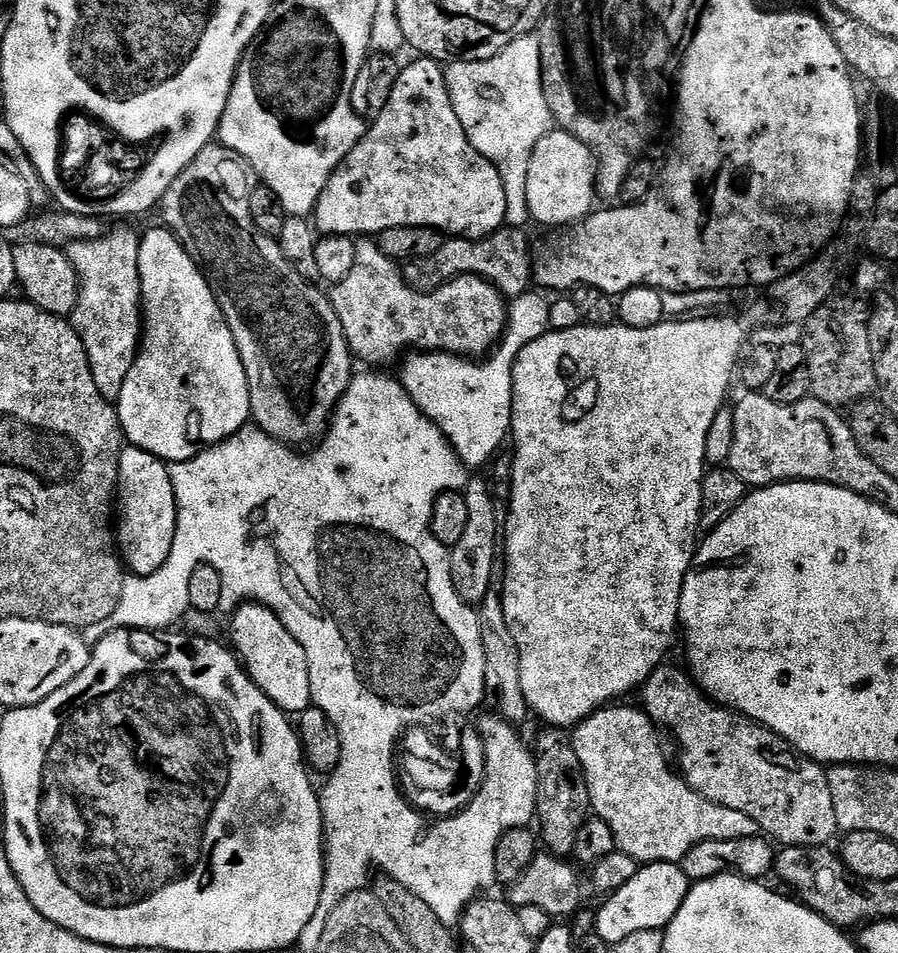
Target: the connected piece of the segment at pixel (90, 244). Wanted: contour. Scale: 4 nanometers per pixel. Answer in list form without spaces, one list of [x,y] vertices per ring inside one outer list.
[[[107,232],[94,240],[79,240],[69,244],[66,251],[80,280],[78,302],[72,311],[70,323],[84,347],[88,365],[94,374],[94,386],[98,386],[104,400],[115,402],[122,394],[126,374],[130,374],[130,366],[136,360],[142,335],[138,278],[140,242],[137,233]]]

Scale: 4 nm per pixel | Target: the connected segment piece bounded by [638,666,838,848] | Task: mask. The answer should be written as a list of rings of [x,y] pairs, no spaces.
[[[668,667],[657,668],[639,689],[638,697],[653,724],[676,735],[680,743],[679,771],[684,781],[702,798],[754,818],[761,833],[777,845],[831,845],[831,840],[837,839],[838,829],[827,771],[815,760],[799,755],[770,729],[709,700],[687,671]]]

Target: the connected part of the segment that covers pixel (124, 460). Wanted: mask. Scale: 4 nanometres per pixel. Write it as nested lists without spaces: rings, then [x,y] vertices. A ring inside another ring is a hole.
[[[135,446],[120,449],[116,496],[118,515],[114,520],[114,539],[123,567],[133,576],[154,574],[170,558],[176,533],[176,499],[170,482],[169,465],[154,454]]]

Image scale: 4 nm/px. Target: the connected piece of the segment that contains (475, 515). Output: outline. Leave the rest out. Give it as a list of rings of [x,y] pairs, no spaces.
[[[469,479],[463,493],[466,502],[466,530],[460,541],[450,549],[448,561],[450,574],[454,578],[454,590],[465,604],[480,605],[488,592],[493,591],[492,571],[498,568],[498,524],[496,528],[496,509],[498,504],[489,492],[487,479]]]

